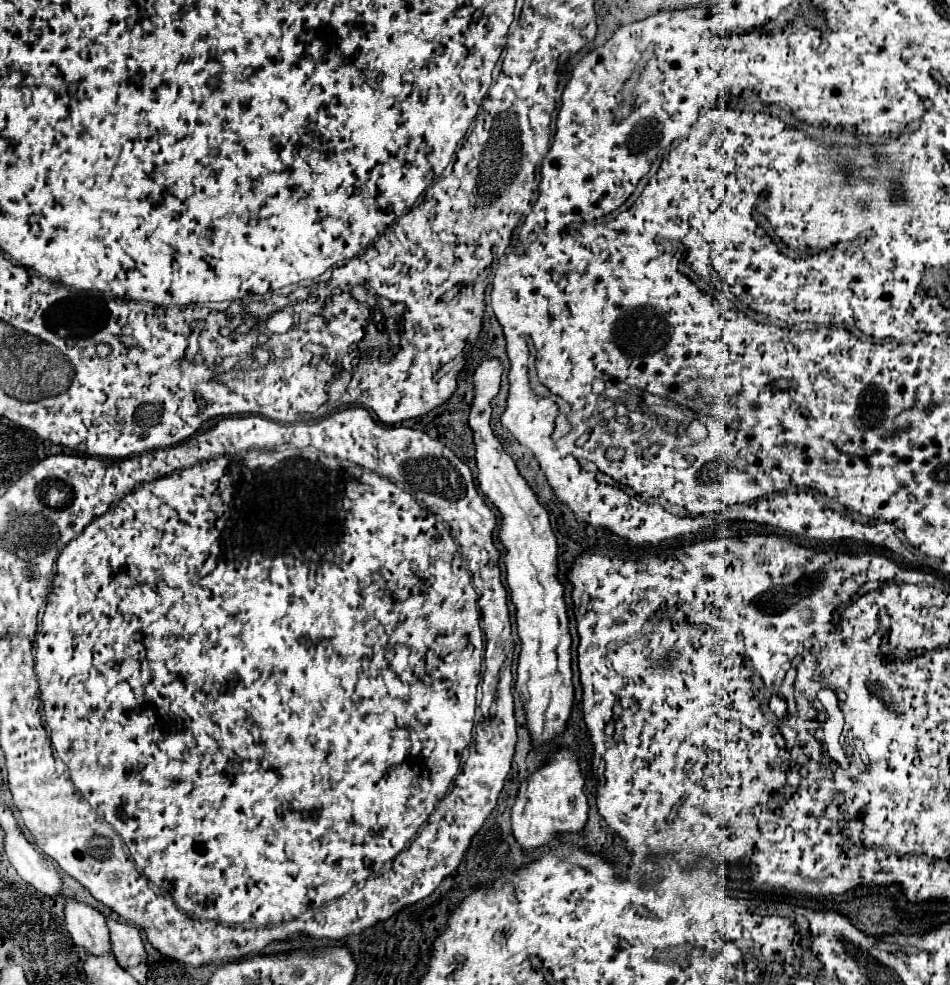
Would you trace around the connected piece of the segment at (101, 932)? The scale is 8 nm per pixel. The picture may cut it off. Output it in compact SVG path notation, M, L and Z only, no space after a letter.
M62 896L64 900L64 924L70 932L74 944L86 948L92 954L110 952L110 936L104 924L104 916L72 896Z

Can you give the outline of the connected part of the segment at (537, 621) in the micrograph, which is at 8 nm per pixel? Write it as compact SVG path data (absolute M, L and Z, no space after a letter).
M486 354L474 370L474 400L468 424L476 446L474 460L478 468L478 486L502 518L498 536L506 550L506 582L510 586L512 604L516 606L518 636L522 642L516 670L516 690L526 708L526 726L532 734L532 742L534 746L540 746L564 730L574 700L568 614L564 604L564 586L558 580L558 542L552 532L548 512L538 502L526 480L518 474L514 460L508 458L490 428L490 402L498 396L502 372L502 362L490 354Z

